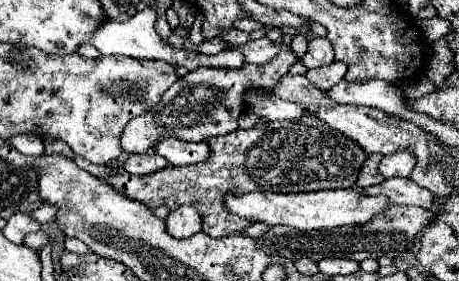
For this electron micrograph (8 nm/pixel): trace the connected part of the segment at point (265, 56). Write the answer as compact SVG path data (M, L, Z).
M264 36L264 38L260 38L260 40L250 40L250 42L240 44L240 46L234 46L234 48L236 48L238 52L242 52L242 56L244 56L244 60L246 60L248 64L262 66L262 64L268 64L278 52L286 50L288 46L286 46L286 44L278 46L278 44L270 42L270 40Z

